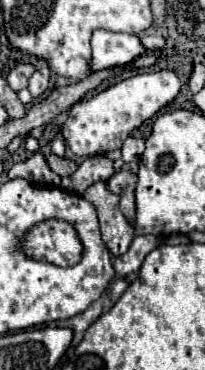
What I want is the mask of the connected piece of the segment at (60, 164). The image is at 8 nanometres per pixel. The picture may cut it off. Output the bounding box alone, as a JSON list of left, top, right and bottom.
[47,153,77,177]

